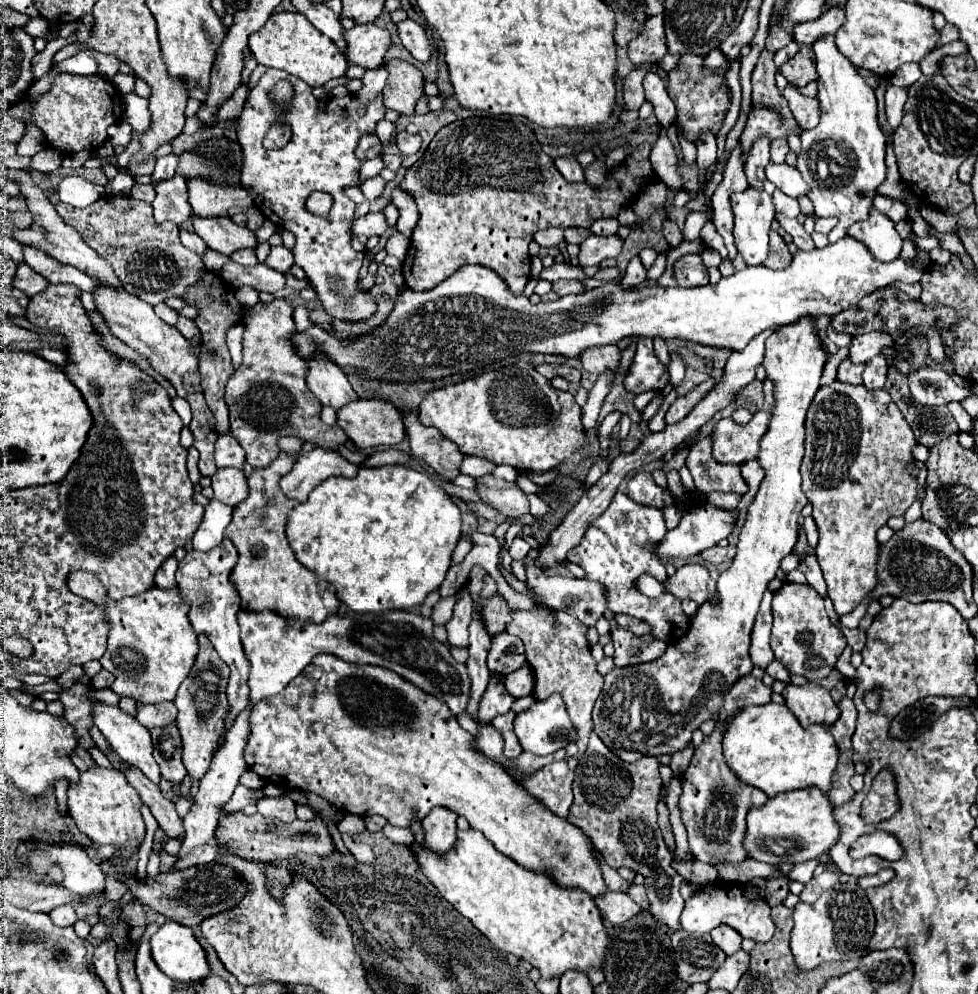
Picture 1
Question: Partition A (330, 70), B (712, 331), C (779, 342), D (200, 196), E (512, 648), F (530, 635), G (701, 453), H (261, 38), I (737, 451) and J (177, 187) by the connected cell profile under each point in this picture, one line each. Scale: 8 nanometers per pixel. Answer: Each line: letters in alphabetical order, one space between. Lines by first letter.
A H
B
C
D
E
F
G
I
J

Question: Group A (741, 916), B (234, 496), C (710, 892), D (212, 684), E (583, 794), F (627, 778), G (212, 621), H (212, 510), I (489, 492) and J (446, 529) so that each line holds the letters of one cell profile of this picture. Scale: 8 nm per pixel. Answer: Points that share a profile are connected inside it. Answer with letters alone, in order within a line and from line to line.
A C
B
D
E F
G
H
I
J

